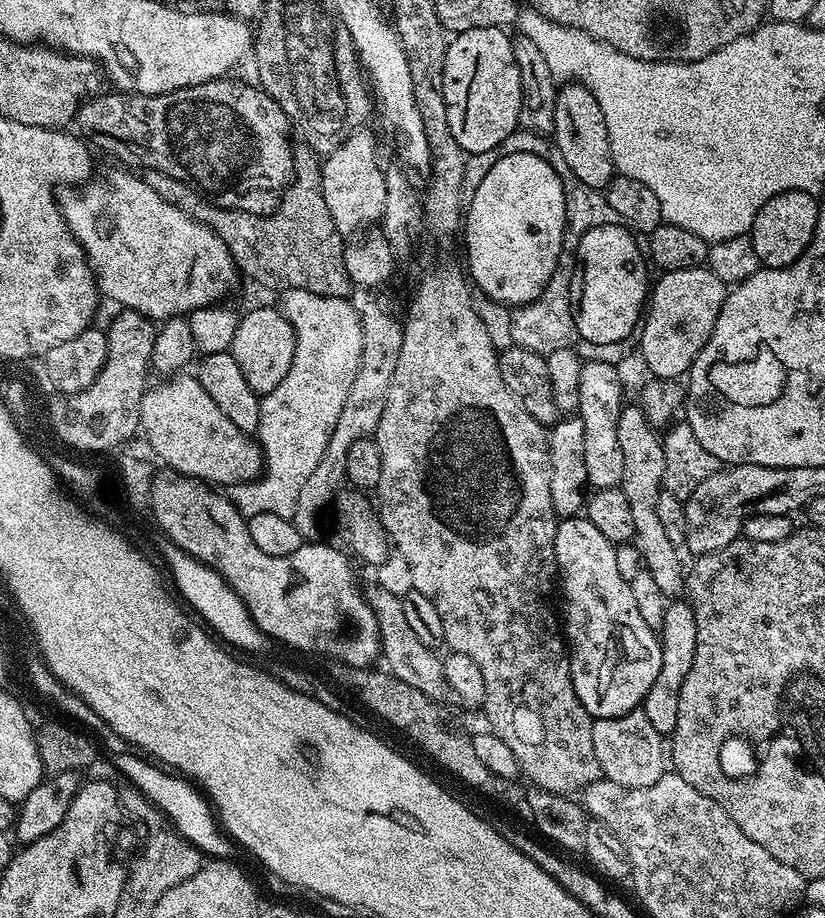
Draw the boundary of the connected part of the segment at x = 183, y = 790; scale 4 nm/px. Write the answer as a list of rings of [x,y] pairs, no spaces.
[[[120,756],[116,760],[117,766],[128,775],[127,779],[135,784],[153,805],[167,816],[176,831],[200,849],[201,853],[210,854],[209,857],[212,858],[229,857],[231,841],[221,832],[208,798],[187,779],[170,773],[155,763],[147,764],[146,761],[139,760],[144,758],[136,756]]]

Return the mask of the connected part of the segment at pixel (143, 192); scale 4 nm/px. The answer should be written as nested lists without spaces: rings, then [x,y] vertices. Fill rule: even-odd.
[[[112,172],[105,180],[96,178],[79,190],[65,192],[68,193],[62,196],[64,220],[67,221],[72,236],[84,248],[84,254],[88,257],[88,264],[92,268],[92,275],[96,278],[96,287],[103,295],[105,292],[114,303],[121,304],[119,306],[121,309],[141,312],[143,316],[149,317],[153,321],[163,322],[173,316],[184,316],[200,308],[211,307],[216,301],[219,301],[216,299],[222,297],[231,288],[236,276],[238,277],[238,269],[220,236],[207,224],[203,224],[186,214],[176,204],[166,202],[164,198],[154,194],[154,190],[150,190],[150,186],[146,186],[146,182],[139,175],[135,176],[132,172]]]

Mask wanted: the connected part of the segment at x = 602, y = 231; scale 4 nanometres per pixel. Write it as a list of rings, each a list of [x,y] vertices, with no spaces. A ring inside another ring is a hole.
[[[617,222],[594,226],[580,239],[570,294],[572,311],[576,313],[576,335],[581,341],[585,340],[588,344],[616,344],[626,339],[632,331],[632,335],[637,331],[650,296],[650,280],[648,284],[649,265],[645,253],[640,253],[635,238],[623,223]]]

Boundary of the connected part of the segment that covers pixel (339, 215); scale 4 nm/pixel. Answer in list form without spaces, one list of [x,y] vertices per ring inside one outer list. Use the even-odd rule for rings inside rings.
[[[365,126],[350,134],[338,150],[327,153],[322,160],[320,195],[325,198],[330,218],[334,218],[334,226],[338,226],[341,236],[345,238],[359,233],[360,224],[367,220],[379,221],[386,206],[386,172],[380,169],[380,160],[376,157],[376,136],[370,129]]]

